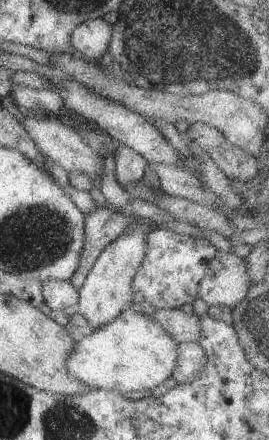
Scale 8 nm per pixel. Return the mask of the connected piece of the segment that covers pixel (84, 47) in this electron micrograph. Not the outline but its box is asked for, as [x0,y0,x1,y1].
[69,18,112,62]

